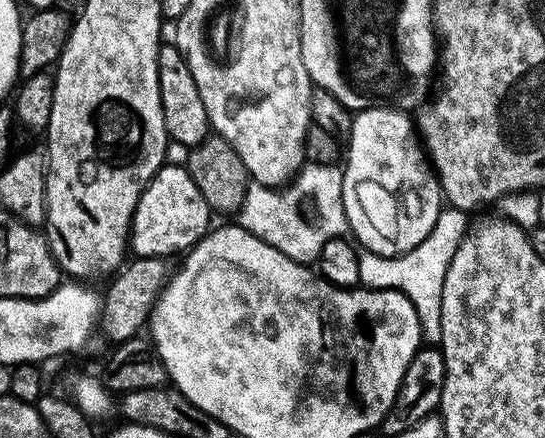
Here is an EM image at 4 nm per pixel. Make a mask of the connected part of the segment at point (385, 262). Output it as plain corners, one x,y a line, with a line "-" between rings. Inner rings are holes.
443,209
429,237
403,255
378,255
366,249
359,251
359,283
367,289
400,291
409,297
413,309
417,309
423,339
431,345
438,345
441,341
441,289
445,285
445,273
449,273
449,261
453,261
453,253
457,253
457,245
461,245
468,226
468,212

